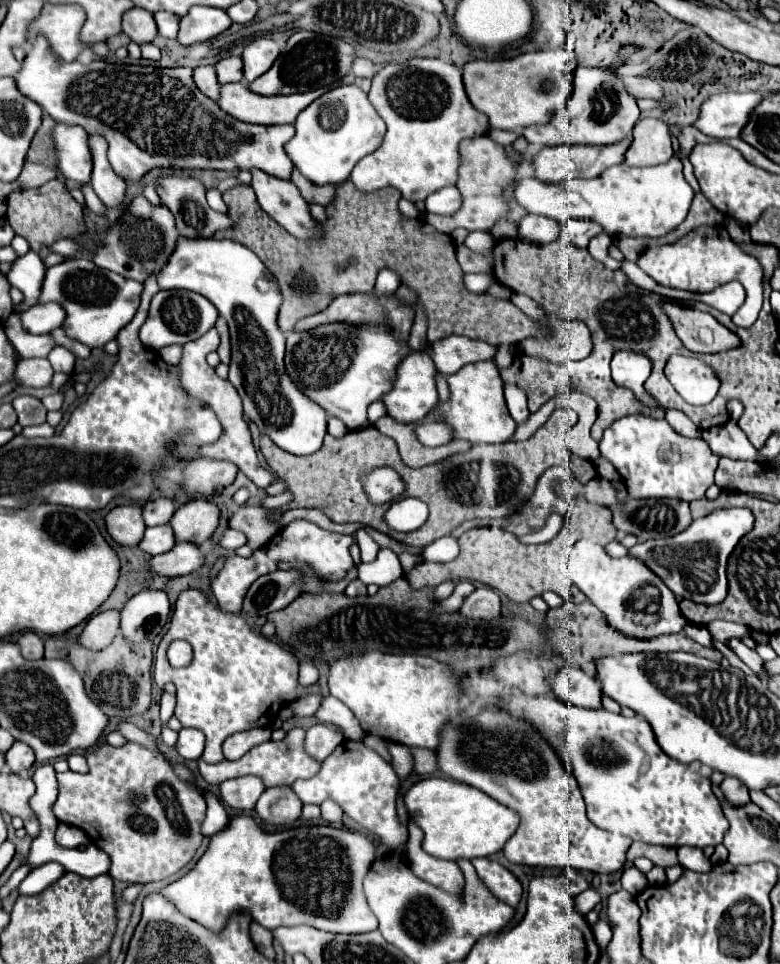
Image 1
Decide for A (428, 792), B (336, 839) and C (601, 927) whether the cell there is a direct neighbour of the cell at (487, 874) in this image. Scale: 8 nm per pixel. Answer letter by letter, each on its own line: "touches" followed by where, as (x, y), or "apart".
A: touches (480, 856)
B: apart
C: apart

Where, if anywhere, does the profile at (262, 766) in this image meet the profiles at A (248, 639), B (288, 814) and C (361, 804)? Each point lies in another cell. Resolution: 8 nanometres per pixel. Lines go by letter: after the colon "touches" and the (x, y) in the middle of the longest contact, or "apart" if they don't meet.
A: touches (212, 763)
B: touches (278, 785)
C: touches (307, 776)

